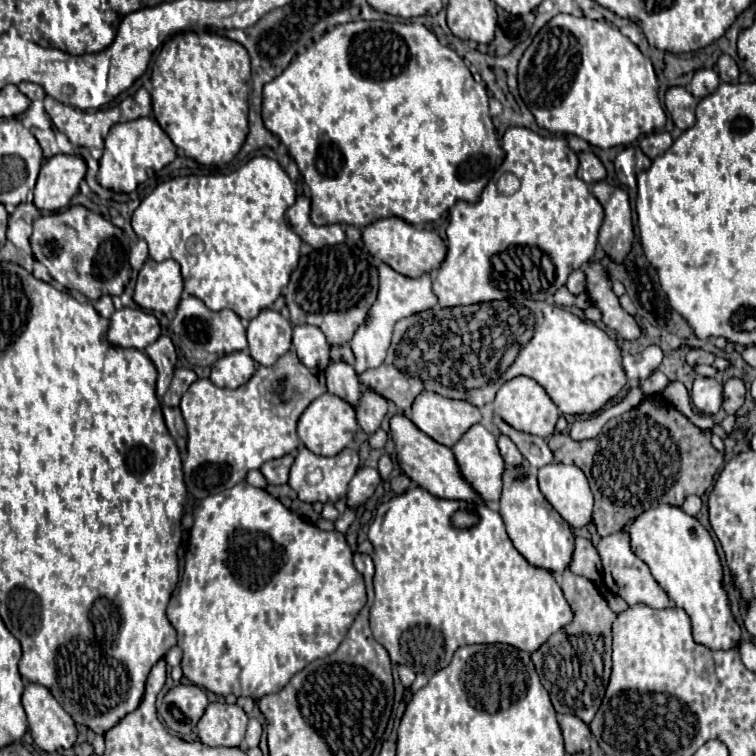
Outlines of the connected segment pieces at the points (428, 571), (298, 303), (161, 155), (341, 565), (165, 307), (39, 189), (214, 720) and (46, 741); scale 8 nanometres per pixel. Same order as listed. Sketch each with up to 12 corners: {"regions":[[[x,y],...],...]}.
{"regions":[[[416,486],[378,508],[370,628],[432,676],[572,620],[498,512]],[[360,244],[310,248],[284,290],[292,324],[352,340],[378,292]],[[154,118],[114,124],[98,182],[132,192],[176,158]],[[264,488],[196,500],[184,676],[280,692],[366,604],[344,534]],[[148,258],[134,302],[152,312],[174,312],[182,274],[174,260]],[[80,154],[44,162],[34,188],[38,210],[66,208],[86,174]],[[208,704],[198,722],[206,746],[240,746],[248,716]],[[28,682],[22,706],[34,744],[72,748],[78,730],[42,684]]]}

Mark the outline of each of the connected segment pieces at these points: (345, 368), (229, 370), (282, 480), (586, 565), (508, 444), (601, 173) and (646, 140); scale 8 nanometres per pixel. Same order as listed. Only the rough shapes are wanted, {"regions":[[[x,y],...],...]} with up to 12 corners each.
{"regions":[[[330,360],[324,374],[330,394],[352,406],[362,396],[356,370]],[[246,352],[222,356],[210,372],[220,388],[250,380],[256,364]],[[294,454],[262,464],[268,484],[286,484]],[[576,536],[568,570],[600,578],[600,556],[588,538]],[[498,436],[498,450],[506,464],[522,462],[520,450],[508,436]],[[580,152],[580,180],[594,184],[606,168],[592,152]],[[654,132],[640,140],[650,160],[672,146],[668,132]]]}

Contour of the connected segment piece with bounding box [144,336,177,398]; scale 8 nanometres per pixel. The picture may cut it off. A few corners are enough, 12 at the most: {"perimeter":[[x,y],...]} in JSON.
{"perimeter":[[160,336],[144,350],[158,368],[158,398],[170,386],[176,368],[176,347]]}

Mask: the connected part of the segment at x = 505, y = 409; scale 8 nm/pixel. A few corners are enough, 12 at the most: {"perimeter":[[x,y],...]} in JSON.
{"perimeter":[[528,376],[504,382],[494,412],[514,430],[552,436],[560,410]]}

